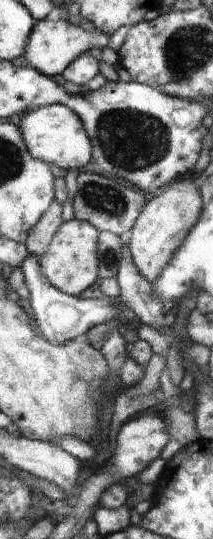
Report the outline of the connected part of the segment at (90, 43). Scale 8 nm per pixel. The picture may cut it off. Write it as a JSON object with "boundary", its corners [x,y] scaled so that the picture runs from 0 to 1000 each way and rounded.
{"boundary":[[[211,33],[169,39],[131,67],[127,93],[113,96],[127,124],[169,128],[178,135],[225,143],[268,141],[333,122],[338,111],[371,109],[380,102],[423,96],[427,87],[502,89],[516,78],[512,69],[474,58],[465,63],[437,63],[385,52],[380,46],[343,48],[324,37],[244,39]]]}

